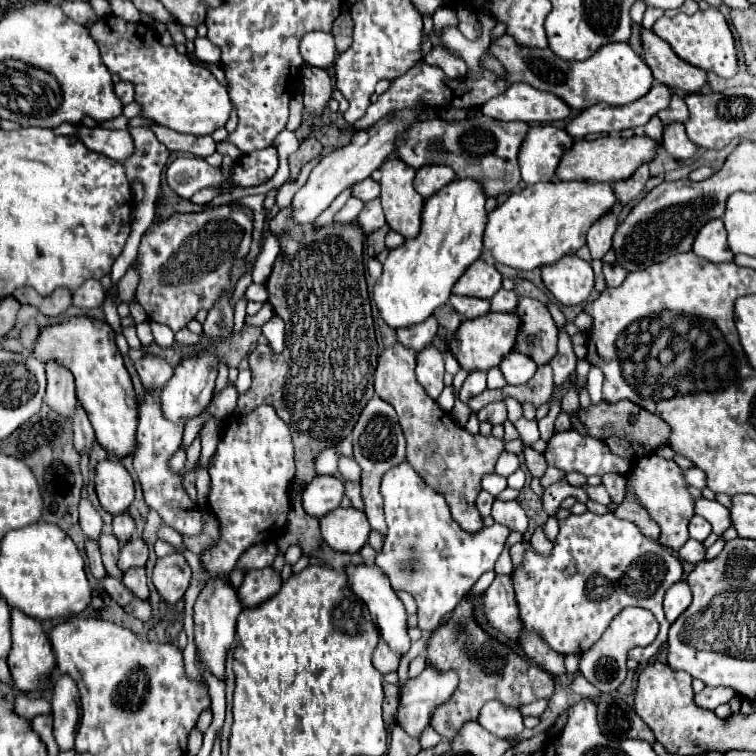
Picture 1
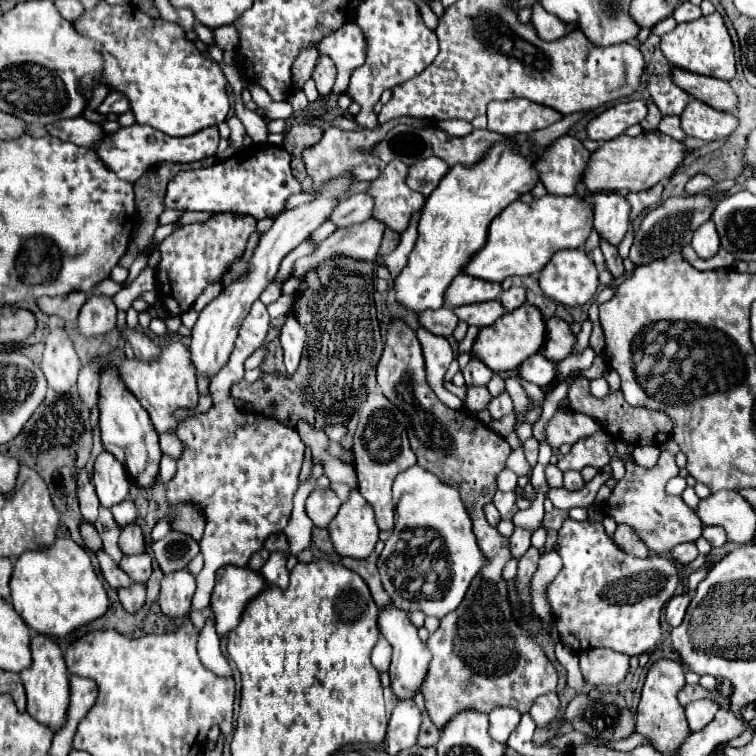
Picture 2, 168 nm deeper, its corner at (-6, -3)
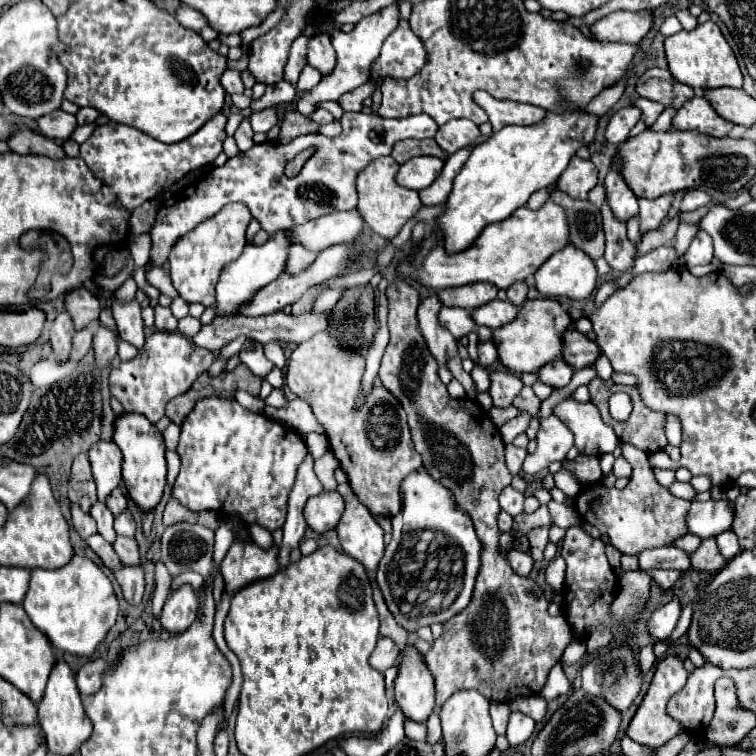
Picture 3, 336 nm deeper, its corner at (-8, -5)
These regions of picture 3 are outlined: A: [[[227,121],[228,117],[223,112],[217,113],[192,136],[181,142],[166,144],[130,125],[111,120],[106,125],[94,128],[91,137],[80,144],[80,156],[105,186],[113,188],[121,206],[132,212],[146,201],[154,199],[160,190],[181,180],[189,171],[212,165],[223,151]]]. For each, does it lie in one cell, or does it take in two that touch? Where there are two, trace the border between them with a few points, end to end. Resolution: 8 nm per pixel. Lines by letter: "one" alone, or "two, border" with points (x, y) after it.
A: one

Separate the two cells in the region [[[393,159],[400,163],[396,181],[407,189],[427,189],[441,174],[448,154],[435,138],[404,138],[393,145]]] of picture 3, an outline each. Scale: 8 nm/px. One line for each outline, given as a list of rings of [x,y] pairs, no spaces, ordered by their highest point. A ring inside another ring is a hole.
[[[404,138],[404,140],[396,141],[390,156],[393,156],[393,159],[400,164],[405,164],[407,160],[421,156],[433,156],[442,160],[448,159],[448,154],[441,149],[435,138]]]
[[[421,156],[409,159],[405,164],[400,164],[396,181],[401,187],[407,189],[427,189],[441,174],[444,167],[444,160],[433,156]]]

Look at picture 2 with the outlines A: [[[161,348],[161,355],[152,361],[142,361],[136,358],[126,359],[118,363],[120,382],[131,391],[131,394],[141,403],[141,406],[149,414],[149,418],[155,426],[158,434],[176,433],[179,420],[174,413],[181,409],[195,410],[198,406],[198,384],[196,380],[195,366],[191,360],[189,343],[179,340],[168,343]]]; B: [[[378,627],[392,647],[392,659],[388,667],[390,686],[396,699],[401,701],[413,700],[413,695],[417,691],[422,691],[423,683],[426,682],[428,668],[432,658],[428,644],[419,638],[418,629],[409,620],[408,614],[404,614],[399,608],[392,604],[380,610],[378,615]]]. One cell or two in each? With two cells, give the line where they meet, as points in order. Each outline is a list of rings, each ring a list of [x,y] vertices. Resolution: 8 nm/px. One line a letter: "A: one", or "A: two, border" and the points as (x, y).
A: one
B: one

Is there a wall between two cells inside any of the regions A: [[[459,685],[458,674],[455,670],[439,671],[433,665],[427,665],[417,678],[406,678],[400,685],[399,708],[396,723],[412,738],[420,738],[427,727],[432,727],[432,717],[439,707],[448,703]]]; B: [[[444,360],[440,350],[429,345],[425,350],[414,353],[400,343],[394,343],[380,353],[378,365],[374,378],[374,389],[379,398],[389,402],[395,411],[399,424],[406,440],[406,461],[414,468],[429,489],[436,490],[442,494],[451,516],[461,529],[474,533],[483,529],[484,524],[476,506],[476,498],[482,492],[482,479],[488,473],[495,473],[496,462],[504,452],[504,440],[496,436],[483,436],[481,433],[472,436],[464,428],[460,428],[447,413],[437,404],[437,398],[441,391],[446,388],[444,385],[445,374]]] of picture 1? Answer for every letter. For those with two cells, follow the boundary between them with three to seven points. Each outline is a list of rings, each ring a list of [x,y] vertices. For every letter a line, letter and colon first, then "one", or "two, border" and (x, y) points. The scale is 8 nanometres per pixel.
A: one
B: two, border (416, 353), (416, 381), (435, 401)

